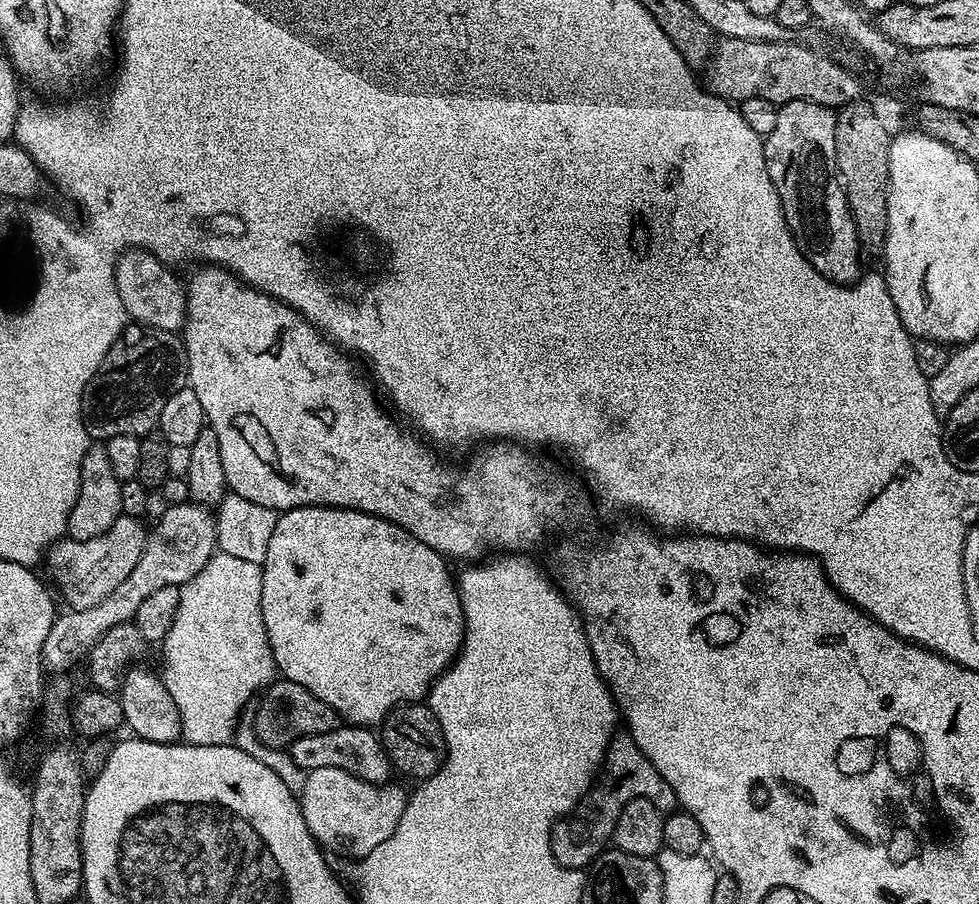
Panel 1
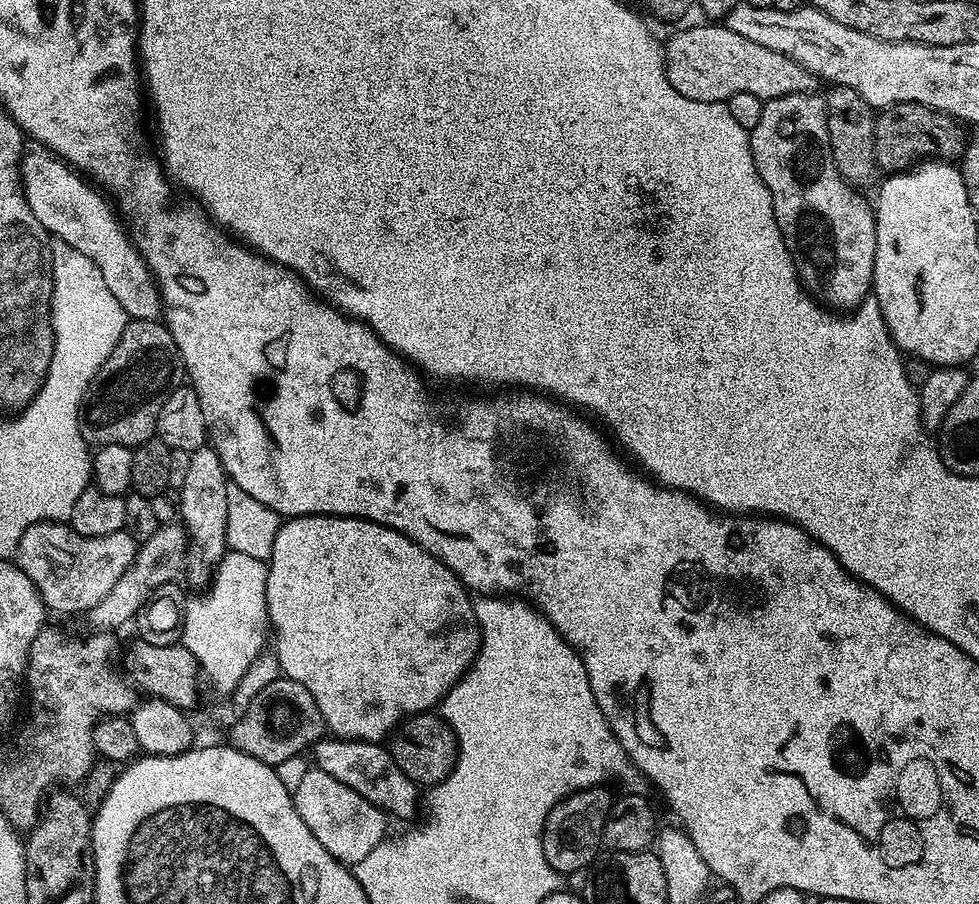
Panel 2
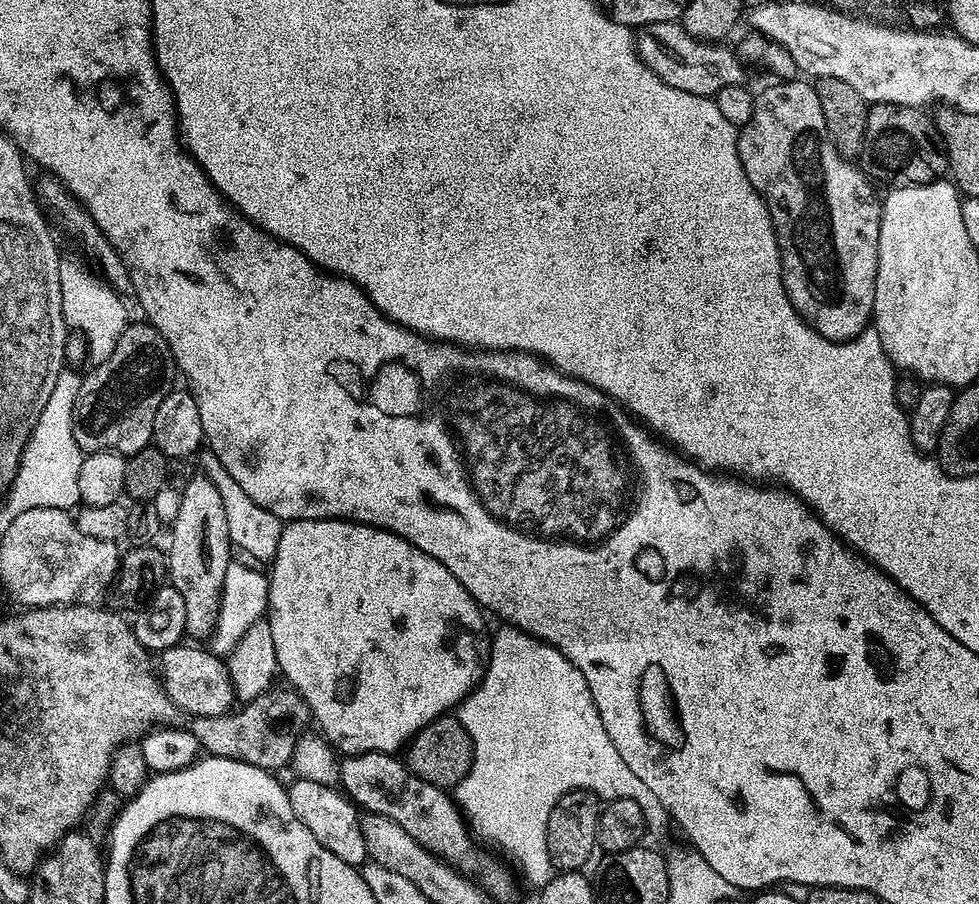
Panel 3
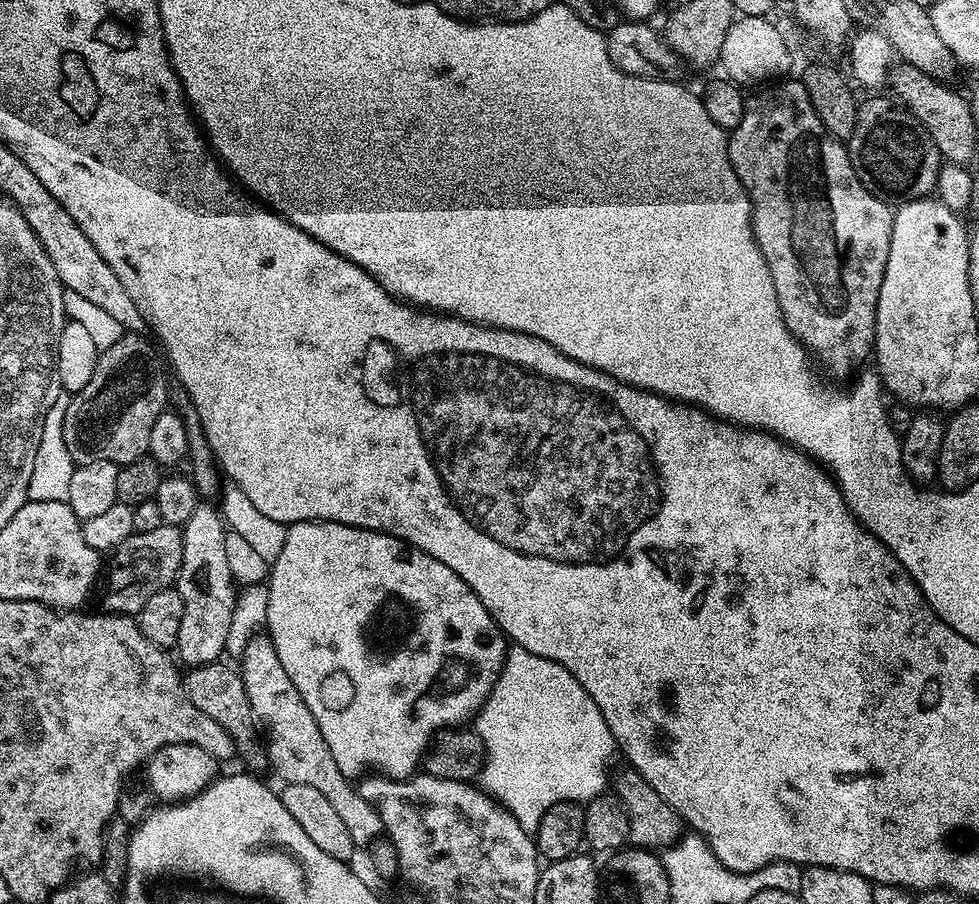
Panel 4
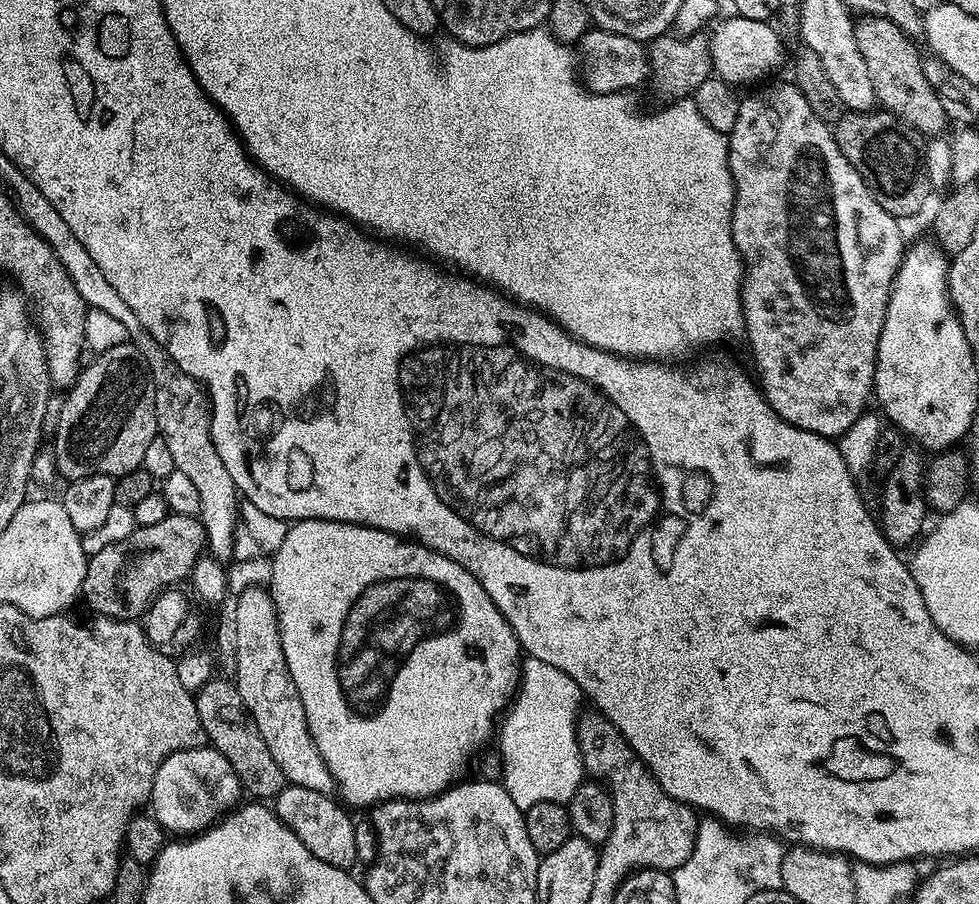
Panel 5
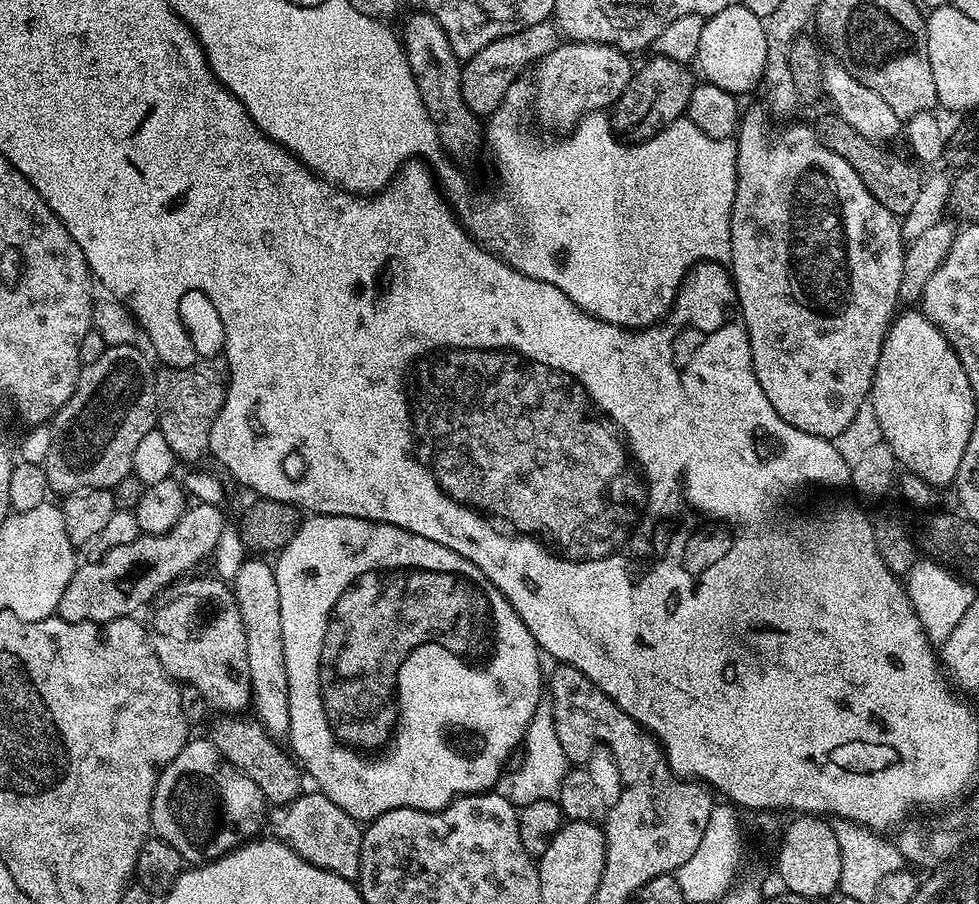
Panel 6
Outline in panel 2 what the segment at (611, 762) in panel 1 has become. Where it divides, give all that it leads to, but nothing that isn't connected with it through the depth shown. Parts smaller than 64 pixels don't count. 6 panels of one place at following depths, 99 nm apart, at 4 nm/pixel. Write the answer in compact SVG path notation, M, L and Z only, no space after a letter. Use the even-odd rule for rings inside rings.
M597 786L572 792L564 800L559 800L554 810L550 810L544 823L542 850L546 854L546 862L550 862L554 871L561 874L583 873L597 859L596 851L602 848L604 827L614 803L614 796L606 789L607 787Z

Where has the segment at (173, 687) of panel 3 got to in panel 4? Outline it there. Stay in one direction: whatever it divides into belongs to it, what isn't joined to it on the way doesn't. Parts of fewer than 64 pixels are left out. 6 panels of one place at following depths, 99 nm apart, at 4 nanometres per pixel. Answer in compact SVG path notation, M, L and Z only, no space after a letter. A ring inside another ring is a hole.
M217 662L193 667L183 677L184 688L188 692L190 702L194 702L194 706L198 706L198 710L202 710L202 714L206 714L206 718L214 718L214 722L218 722L218 726L222 726L231 734L232 741L236 743L239 759L244 759L253 768L249 768L253 773L260 774L263 768L269 767L269 763L261 741L260 744L256 741L258 721L252 714L250 698L246 698L246 686L242 682L239 671L233 665L231 668L230 665L224 663Z

